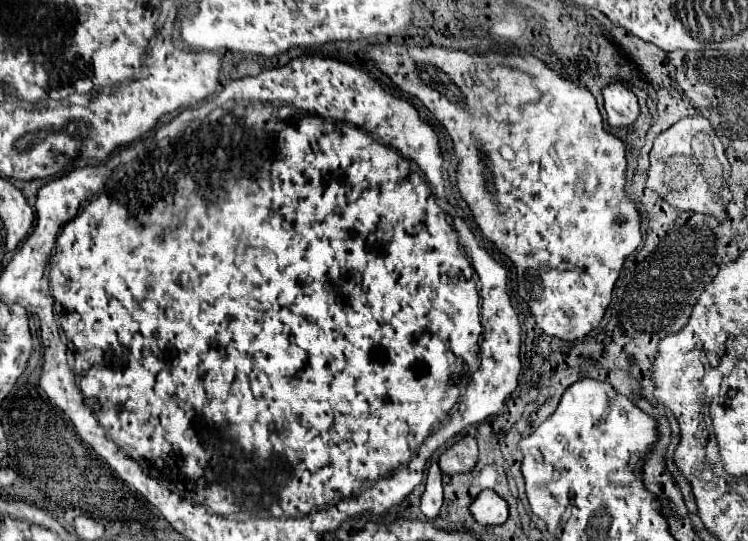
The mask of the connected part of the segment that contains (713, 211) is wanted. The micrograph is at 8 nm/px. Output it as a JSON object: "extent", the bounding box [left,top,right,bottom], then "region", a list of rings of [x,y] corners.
{"extent":[646,116,732,224],"region":[[[688,116],[664,130],[650,150],[650,168],[646,186],[658,192],[672,208],[684,212],[706,214],[722,224],[726,216],[726,206],[732,200],[730,186],[730,164],[724,156],[724,146],[716,136],[712,124],[704,116]]]}

